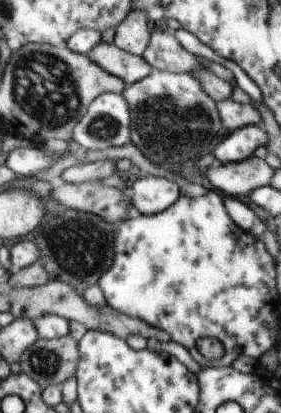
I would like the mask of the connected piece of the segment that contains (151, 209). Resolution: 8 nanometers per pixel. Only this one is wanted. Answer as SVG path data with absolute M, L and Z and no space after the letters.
M145 175L134 182L129 189L135 214L156 214L170 208L181 195L181 188L158 176Z

